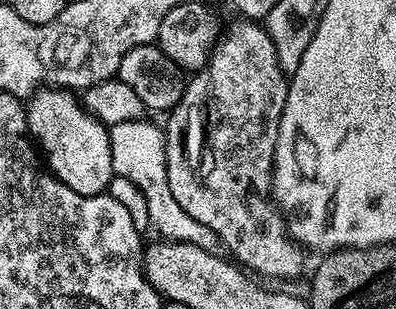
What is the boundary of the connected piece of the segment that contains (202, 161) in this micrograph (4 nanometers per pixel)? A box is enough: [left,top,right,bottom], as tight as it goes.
[166,20,305,278]

